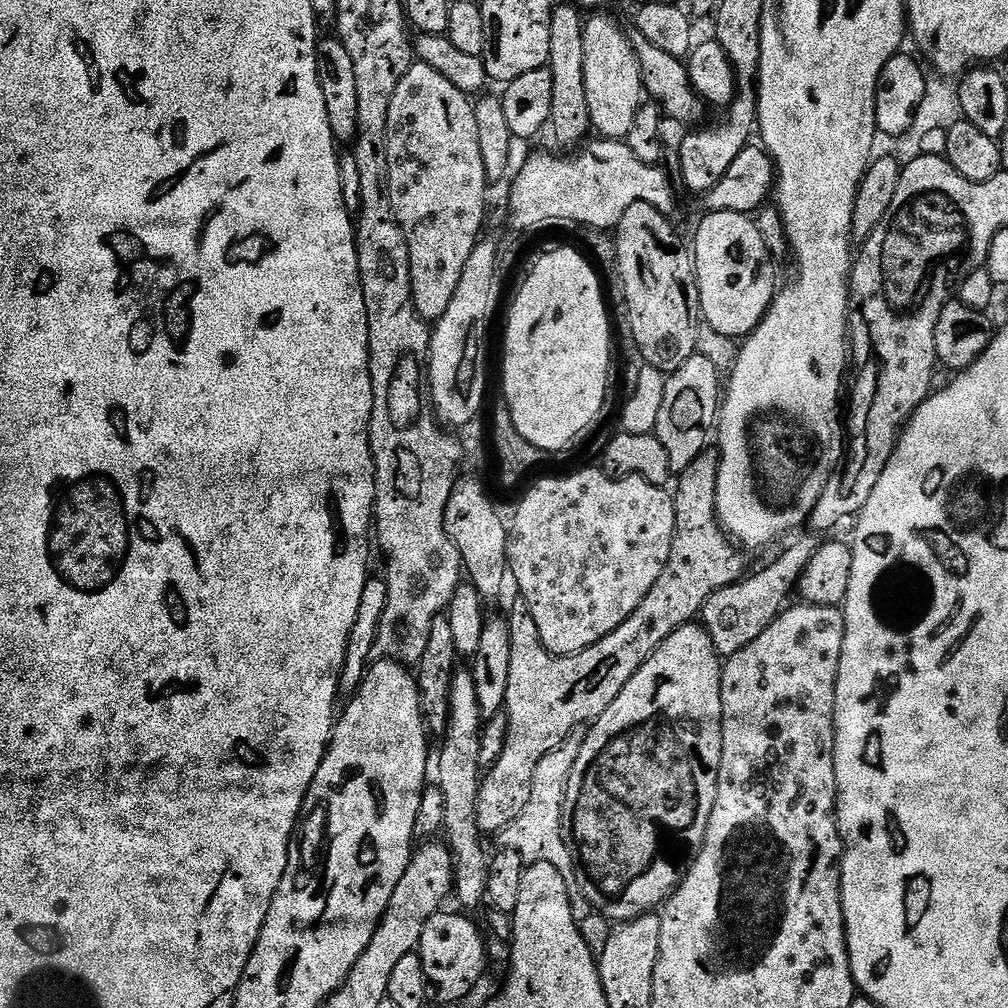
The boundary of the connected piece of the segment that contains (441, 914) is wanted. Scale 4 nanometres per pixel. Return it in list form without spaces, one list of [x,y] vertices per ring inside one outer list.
[[[441,910],[436,912],[426,922],[426,930],[422,930],[420,947],[418,949],[422,958],[422,966],[426,970],[428,979],[428,999],[435,1004],[456,1004],[464,1000],[476,988],[476,983],[484,976],[484,967],[488,964],[488,952],[484,949],[484,936],[480,928],[472,920],[467,920],[459,911],[448,912]]]

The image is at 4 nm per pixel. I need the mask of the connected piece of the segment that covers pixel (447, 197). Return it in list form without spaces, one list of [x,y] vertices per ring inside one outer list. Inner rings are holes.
[[[414,62],[410,70],[398,82],[394,90],[394,98],[390,98],[389,117],[386,118],[386,158],[388,159],[388,197],[392,212],[396,215],[398,226],[408,243],[408,257],[410,258],[410,278],[412,279],[412,301],[418,314],[429,322],[435,322],[450,310],[450,298],[454,298],[454,290],[458,290],[458,282],[462,282],[462,270],[466,270],[466,261],[482,239],[480,231],[484,228],[484,215],[488,212],[488,187],[490,181],[486,174],[486,166],[482,166],[482,149],[478,147],[478,122],[474,122],[473,101],[450,78],[438,74],[434,66]]]

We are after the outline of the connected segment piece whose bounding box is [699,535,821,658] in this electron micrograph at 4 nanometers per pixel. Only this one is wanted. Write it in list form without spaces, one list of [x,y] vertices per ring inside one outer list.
[[[815,535],[799,536],[791,541],[793,544],[777,560],[770,561],[761,572],[756,572],[753,576],[752,573],[745,575],[737,584],[726,586],[706,598],[699,619],[710,634],[716,653],[721,658],[738,654],[738,650],[746,650],[746,646],[750,646],[750,642],[754,642],[754,638],[758,638],[758,634],[762,634],[762,630],[766,630],[766,626],[770,626],[770,622],[777,620],[780,613],[789,607],[807,563],[814,558],[821,545]]]

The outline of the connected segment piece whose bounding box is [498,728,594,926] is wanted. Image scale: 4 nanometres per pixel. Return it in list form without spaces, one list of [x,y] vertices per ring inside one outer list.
[[[576,728],[542,762],[538,762],[538,770],[534,770],[534,778],[530,786],[530,802],[526,802],[526,810],[510,826],[503,828],[498,834],[500,848],[514,850],[525,862],[525,865],[537,864],[538,862],[550,862],[558,874],[562,874],[562,882],[566,882],[566,894],[570,898],[570,910],[577,924],[584,926],[591,916],[594,916],[592,904],[582,894],[582,886],[578,886],[578,874],[576,863],[570,854],[570,850],[564,841],[562,830],[562,814],[566,802],[566,786],[570,782],[570,770],[574,770],[574,762],[578,762],[578,754],[582,750],[584,741],[584,728]]]

